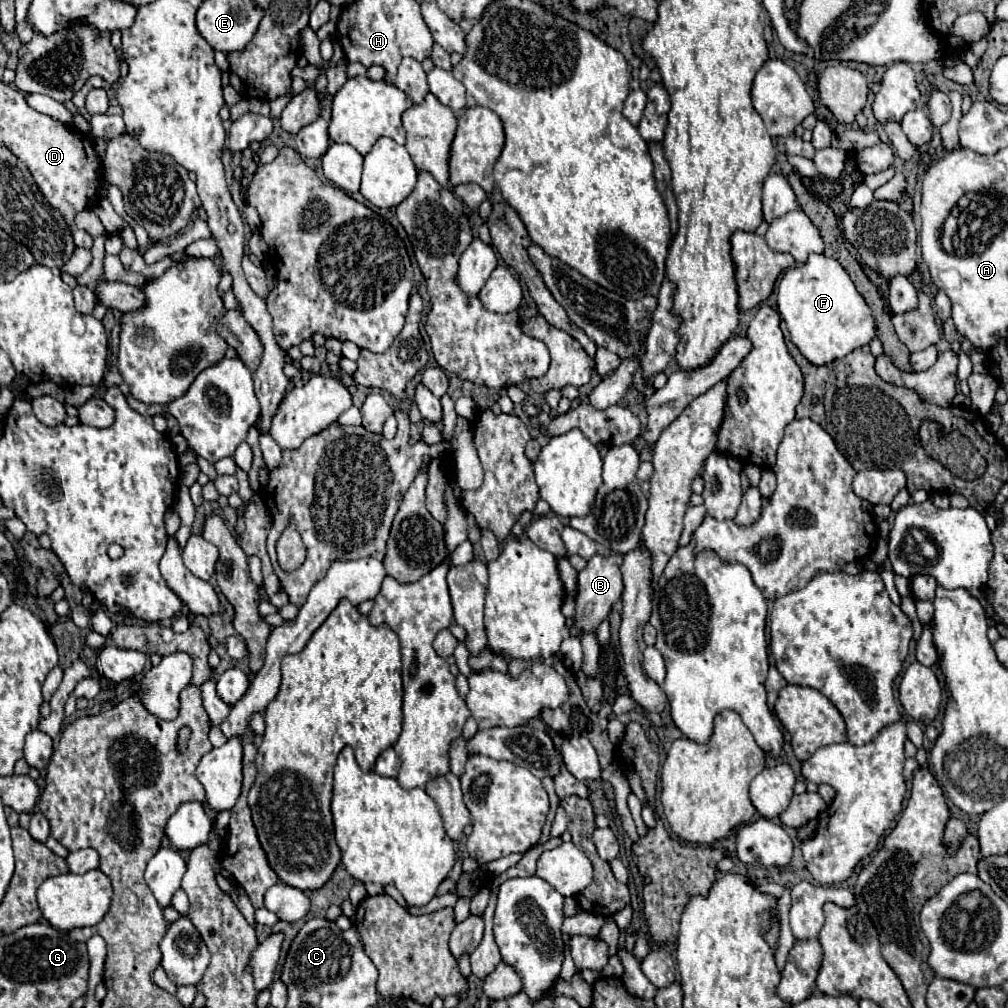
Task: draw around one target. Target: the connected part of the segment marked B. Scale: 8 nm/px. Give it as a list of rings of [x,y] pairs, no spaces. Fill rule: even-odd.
[[[613,553],[609,557],[595,555],[587,561],[587,567],[579,573],[577,597],[575,597],[575,625],[579,629],[579,635],[597,631],[599,623],[603,619],[607,619],[613,603],[617,599],[621,599],[621,593],[623,593],[623,579],[621,579],[621,571],[619,571],[621,561],[623,561],[623,555],[617,555],[617,553]]]

